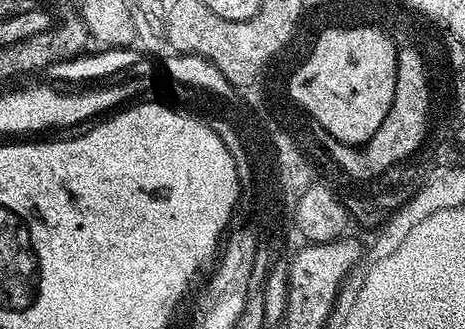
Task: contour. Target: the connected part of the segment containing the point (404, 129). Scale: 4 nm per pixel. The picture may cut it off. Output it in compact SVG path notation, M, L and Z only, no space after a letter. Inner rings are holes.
M400 46L397 51L397 85L393 89L393 105L389 105L389 113L385 113L381 129L373 133L375 143L371 143L371 155L355 155L355 145L342 143L339 139L328 139L328 150L331 151L333 161L355 181L374 179L398 163L408 162L411 155L419 151L416 144L423 136L424 116L432 100L424 52L418 47Z

